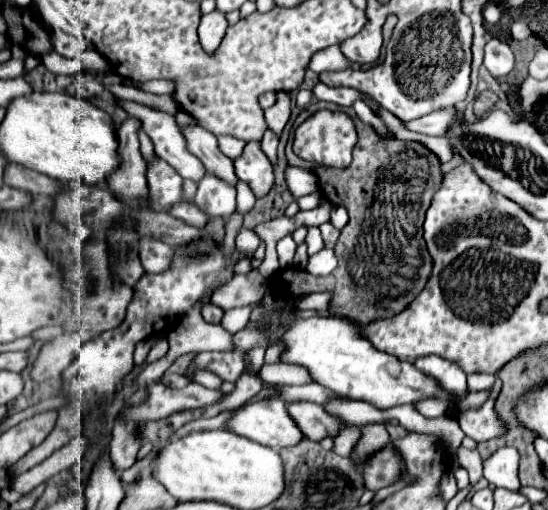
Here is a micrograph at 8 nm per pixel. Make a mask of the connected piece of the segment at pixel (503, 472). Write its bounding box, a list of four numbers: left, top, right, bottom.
[484,447,522,492]

